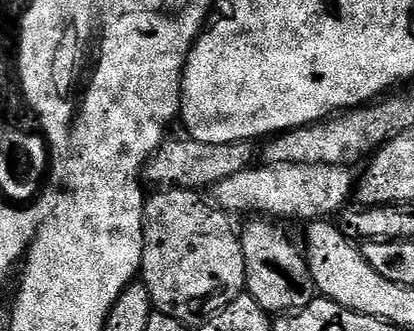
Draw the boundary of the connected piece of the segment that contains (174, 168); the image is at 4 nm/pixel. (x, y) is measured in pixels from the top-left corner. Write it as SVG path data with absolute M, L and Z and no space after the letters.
M181 136L173 142L171 140L161 142L160 147L145 160L142 178L149 187L156 186L152 188L179 188L200 192L226 180L226 176L234 176L237 172L249 169L253 165L252 158L254 162L252 142L202 144L193 138Z

